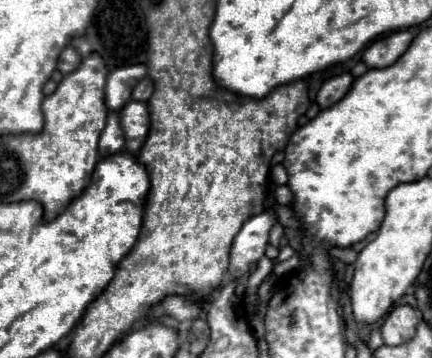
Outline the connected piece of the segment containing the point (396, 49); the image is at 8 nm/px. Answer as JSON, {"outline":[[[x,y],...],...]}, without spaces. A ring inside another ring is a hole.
{"outline":[[[394,31],[368,45],[362,55],[362,61],[368,67],[390,67],[408,49],[410,41],[412,41],[410,31]]]}

